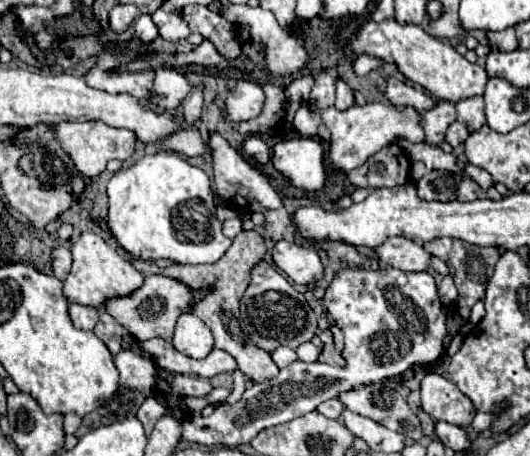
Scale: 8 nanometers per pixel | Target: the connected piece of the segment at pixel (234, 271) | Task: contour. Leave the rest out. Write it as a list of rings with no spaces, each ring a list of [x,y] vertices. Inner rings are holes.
[[[241,231],[233,239],[233,245],[227,249],[225,257],[221,257],[217,263],[211,263],[211,265],[177,265],[177,263],[173,263],[167,269],[159,269],[155,263],[141,261],[141,259],[133,259],[133,265],[141,273],[163,273],[167,277],[185,281],[197,293],[193,313],[213,331],[215,347],[221,351],[227,351],[235,359],[235,363],[243,371],[243,375],[247,375],[253,383],[263,383],[263,381],[275,379],[279,373],[279,367],[273,363],[273,359],[267,351],[263,351],[257,343],[253,343],[249,333],[245,333],[239,323],[239,299],[249,285],[249,269],[253,269],[253,265],[257,265],[257,261],[263,259],[263,255],[265,255],[263,237],[257,231]],[[205,285],[213,285],[213,291],[209,295],[201,293],[201,289]]]

